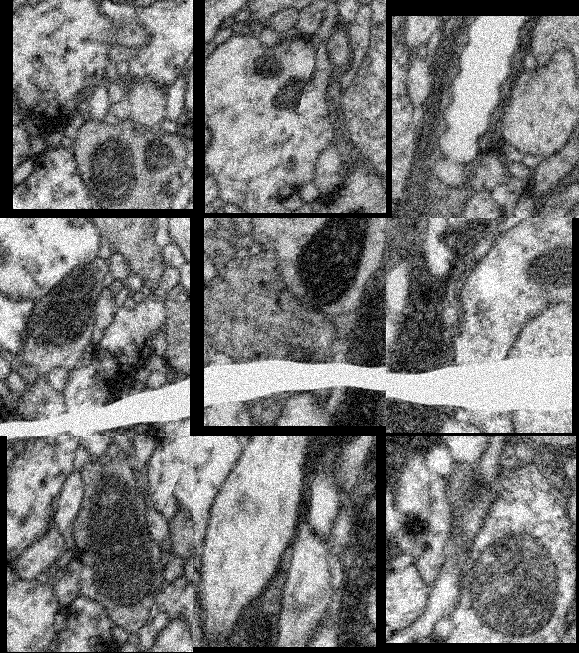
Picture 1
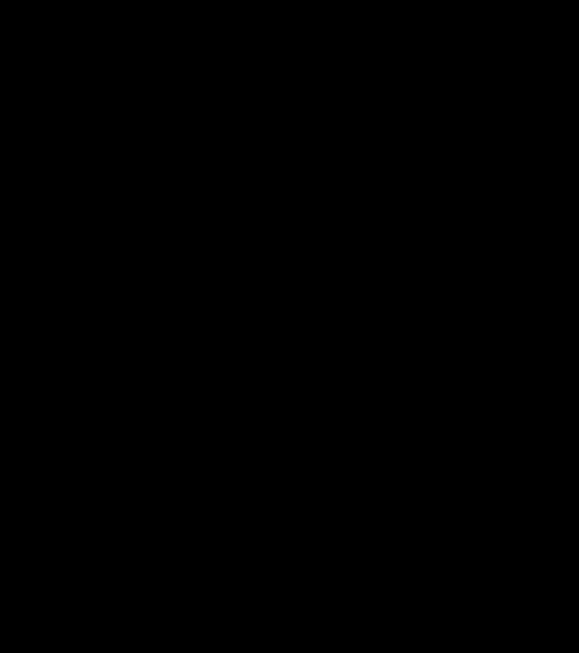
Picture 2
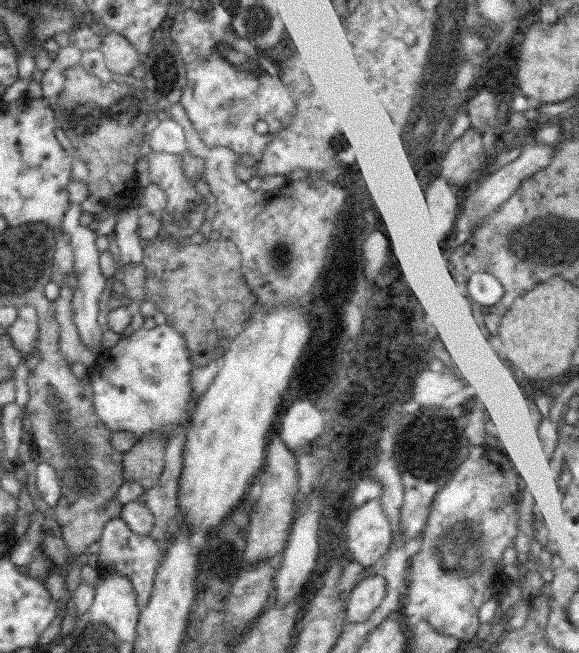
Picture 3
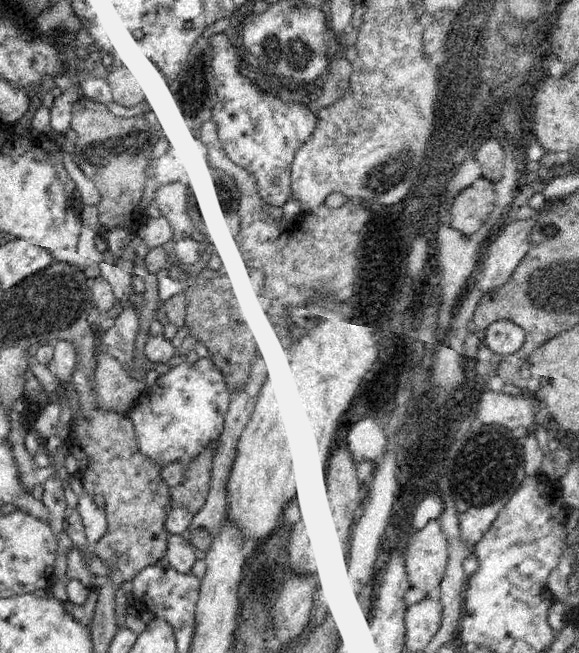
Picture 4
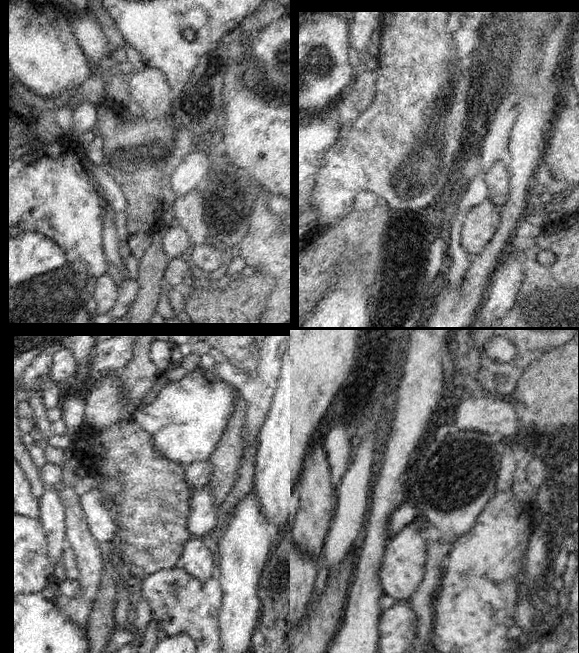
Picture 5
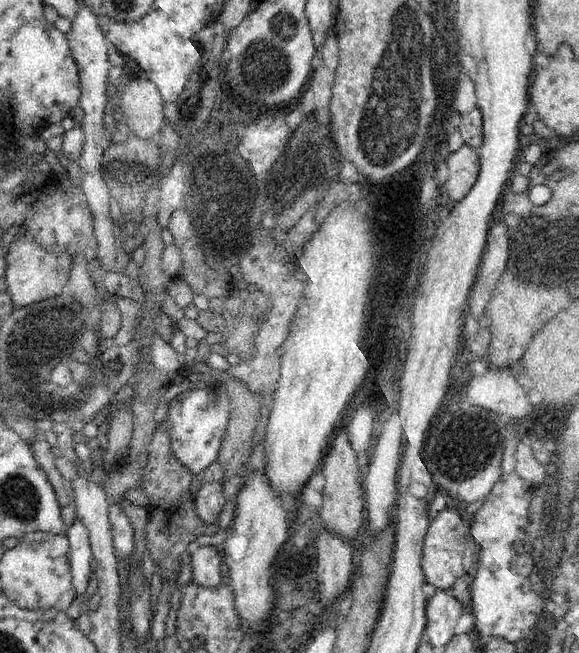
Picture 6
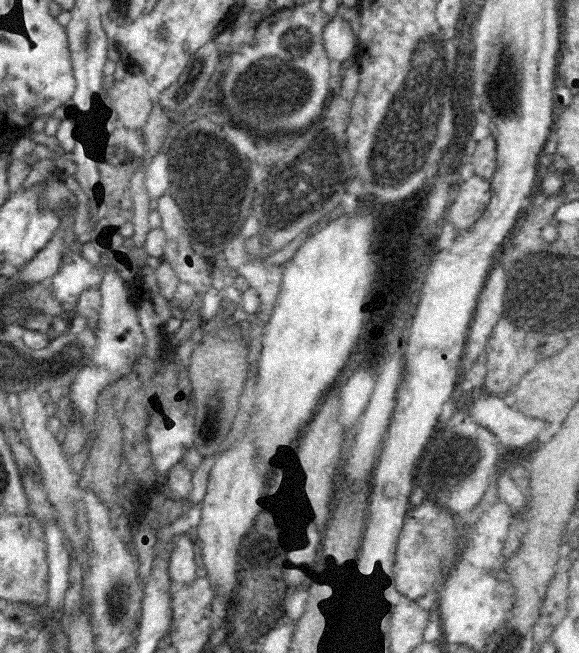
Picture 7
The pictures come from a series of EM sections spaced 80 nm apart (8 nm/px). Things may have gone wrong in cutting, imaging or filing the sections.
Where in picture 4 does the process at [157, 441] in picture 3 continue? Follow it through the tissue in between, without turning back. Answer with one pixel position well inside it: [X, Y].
[191, 494]

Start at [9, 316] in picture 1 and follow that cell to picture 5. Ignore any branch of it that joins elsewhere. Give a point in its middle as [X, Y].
[29, 256]

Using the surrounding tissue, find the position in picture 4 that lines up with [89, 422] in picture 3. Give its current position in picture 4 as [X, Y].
[131, 457]

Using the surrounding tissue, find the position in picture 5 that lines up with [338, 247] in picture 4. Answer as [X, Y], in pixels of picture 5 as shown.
[361, 248]

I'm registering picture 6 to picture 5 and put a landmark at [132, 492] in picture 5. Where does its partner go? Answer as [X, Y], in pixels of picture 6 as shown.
[150, 500]

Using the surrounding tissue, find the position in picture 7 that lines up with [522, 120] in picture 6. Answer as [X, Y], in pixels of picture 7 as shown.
[540, 152]

